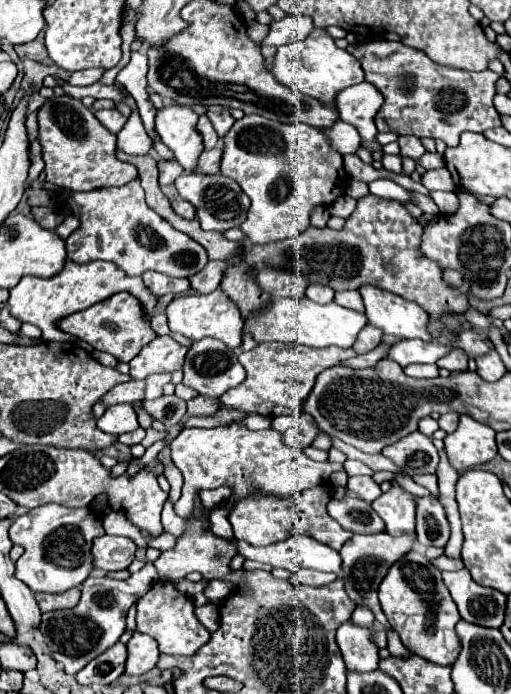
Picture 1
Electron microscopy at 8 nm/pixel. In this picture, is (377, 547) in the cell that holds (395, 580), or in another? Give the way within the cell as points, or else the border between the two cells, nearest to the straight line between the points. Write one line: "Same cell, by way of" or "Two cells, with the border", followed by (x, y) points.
Two cells, with the border (390, 627), (388, 618), (382, 611), (382, 606), (378, 599), (378, 589), (382, 579), (388, 574), (390, 567), (397, 563), (408, 551), (415, 548)

